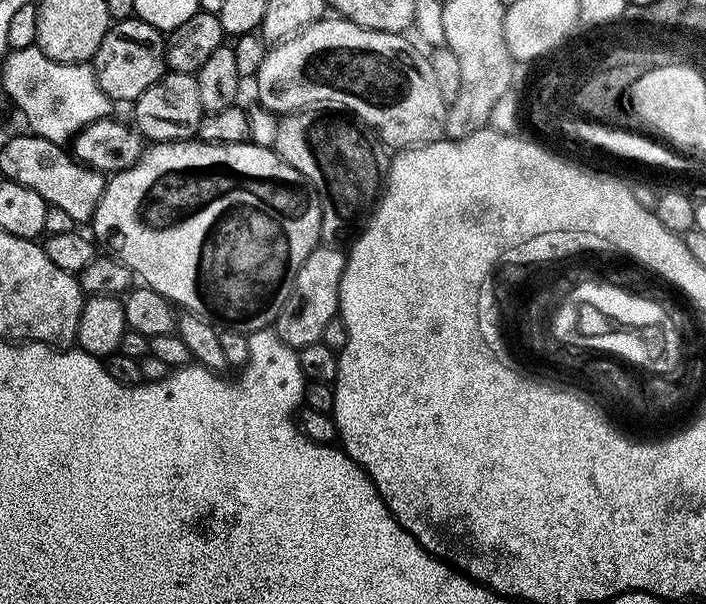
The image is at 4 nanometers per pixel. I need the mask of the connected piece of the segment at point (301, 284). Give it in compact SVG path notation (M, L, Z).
M322 244L315 248L306 258L293 277L294 292L283 301L283 308L274 318L274 331L284 344L297 350L306 345L317 344L324 335L325 326L337 319L340 307L340 283L344 273L346 259L339 247Z

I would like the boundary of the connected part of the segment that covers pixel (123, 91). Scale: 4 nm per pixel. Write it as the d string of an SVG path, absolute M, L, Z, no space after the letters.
M129 18L121 24L113 23L108 32L102 38L95 56L90 61L93 68L96 69L98 86L102 86L105 92L113 102L128 100L135 102L150 86L154 86L166 74L166 36L159 32L154 26L150 26L144 20Z

